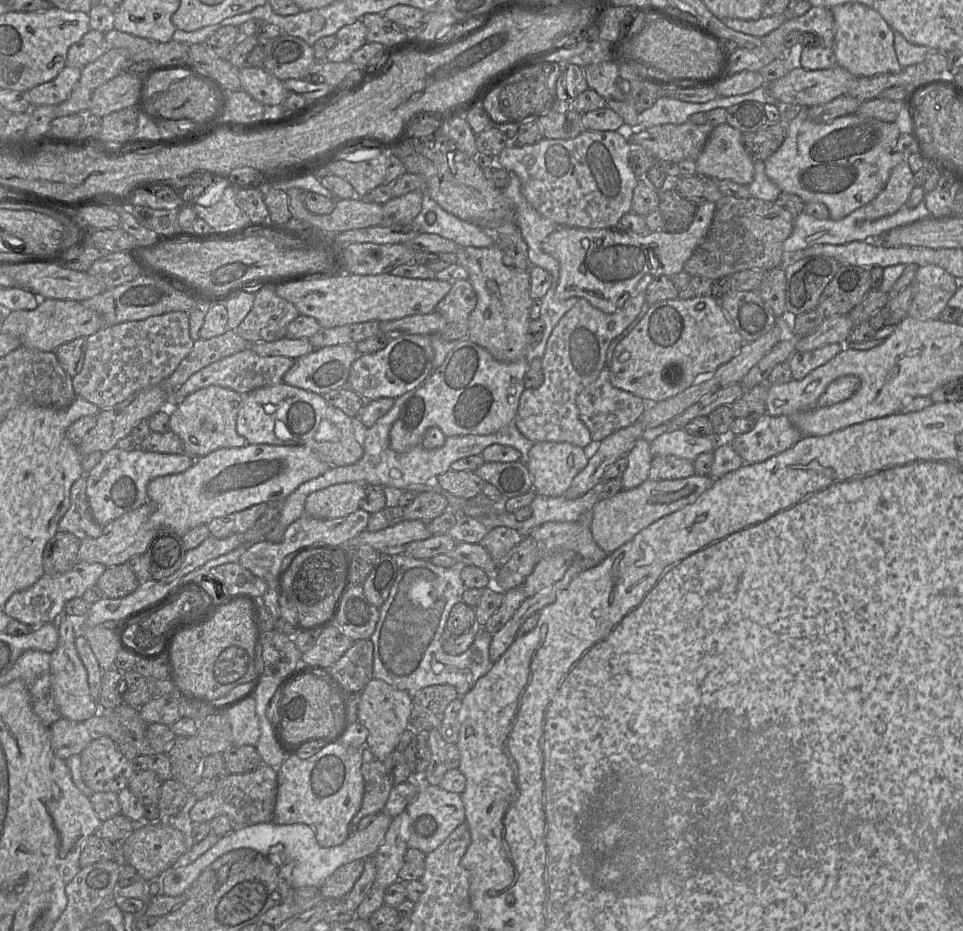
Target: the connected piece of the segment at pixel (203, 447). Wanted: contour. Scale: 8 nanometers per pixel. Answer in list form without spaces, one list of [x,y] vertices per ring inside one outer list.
[[[220,386],[202,388],[166,409],[170,414],[170,430],[184,443],[186,454],[203,457],[220,448],[243,447],[247,440],[236,430],[237,416],[244,395]]]

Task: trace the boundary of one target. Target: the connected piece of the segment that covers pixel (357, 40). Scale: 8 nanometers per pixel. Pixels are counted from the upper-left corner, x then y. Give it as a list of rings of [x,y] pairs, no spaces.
[[[362,20],[342,27],[336,34],[336,45],[326,55],[327,62],[350,61],[353,52],[367,43],[367,27]]]

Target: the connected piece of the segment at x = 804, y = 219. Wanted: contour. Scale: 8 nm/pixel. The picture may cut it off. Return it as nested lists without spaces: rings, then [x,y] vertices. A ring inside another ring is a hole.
[[[923,201],[915,208],[908,208],[904,205],[894,214],[874,221],[866,217],[864,207],[858,208],[839,220],[833,220],[831,218],[817,219],[803,211],[794,219],[792,233],[784,241],[782,247],[783,251],[792,252],[818,244],[842,245],[853,241],[874,241],[893,228],[912,224],[930,217],[930,212]]]

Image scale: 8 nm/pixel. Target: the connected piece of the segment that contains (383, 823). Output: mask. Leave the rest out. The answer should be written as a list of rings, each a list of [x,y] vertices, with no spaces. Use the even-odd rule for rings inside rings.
[[[380,813],[365,829],[351,831],[349,837],[339,846],[320,847],[313,828],[305,823],[294,825],[280,825],[276,823],[260,823],[240,829],[233,829],[227,835],[219,838],[208,851],[193,862],[180,866],[163,878],[162,893],[168,896],[182,894],[200,875],[200,873],[221,855],[238,848],[252,848],[264,855],[273,853],[280,864],[283,877],[292,888],[318,887],[331,876],[339,867],[354,860],[371,858],[384,841],[392,818]]]

